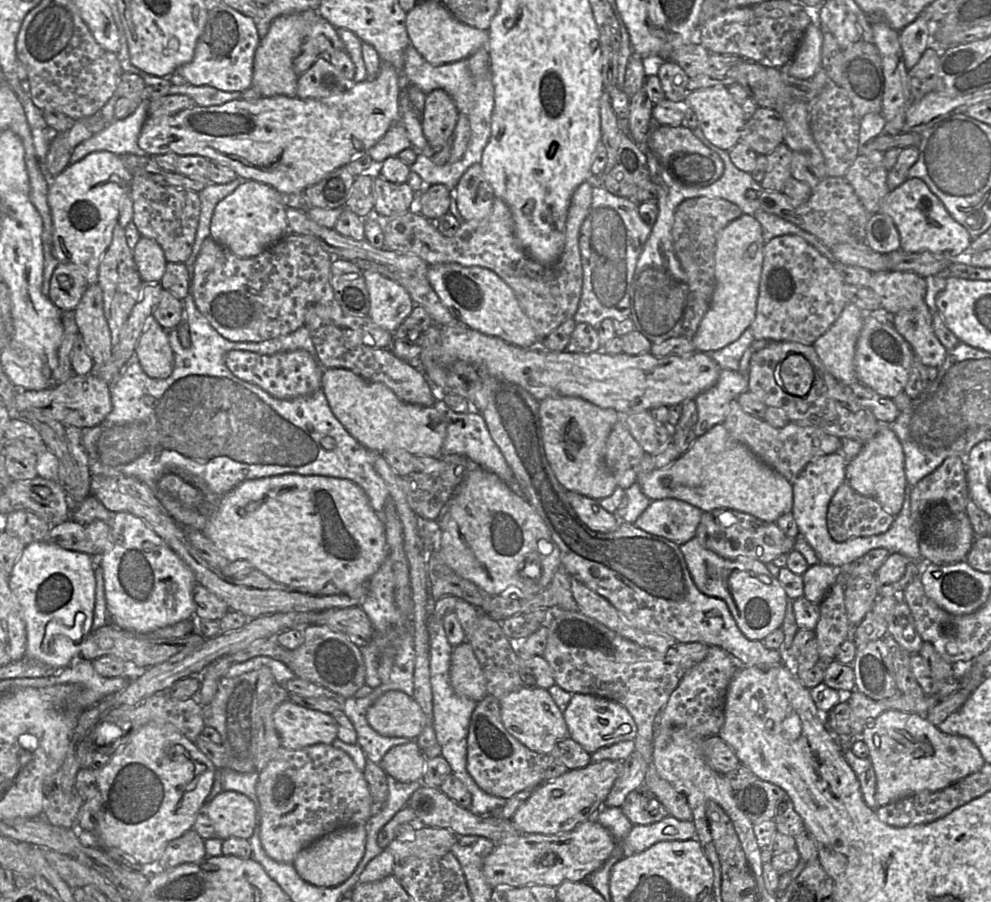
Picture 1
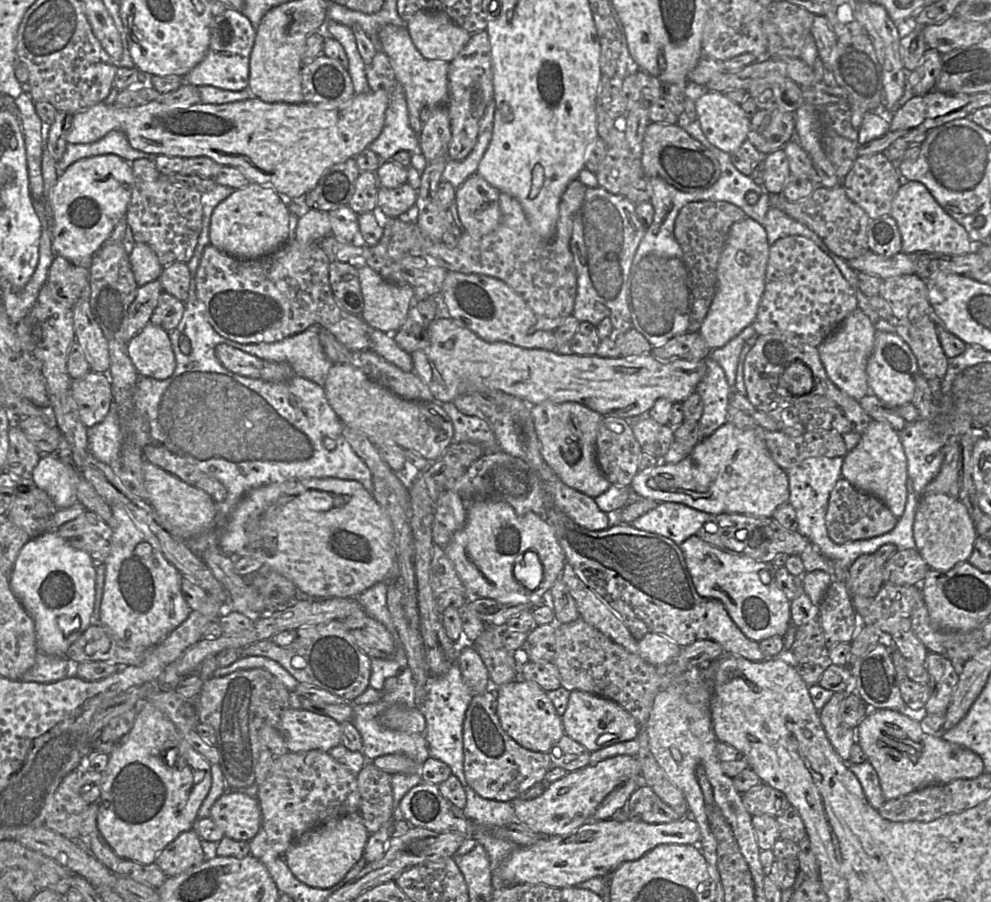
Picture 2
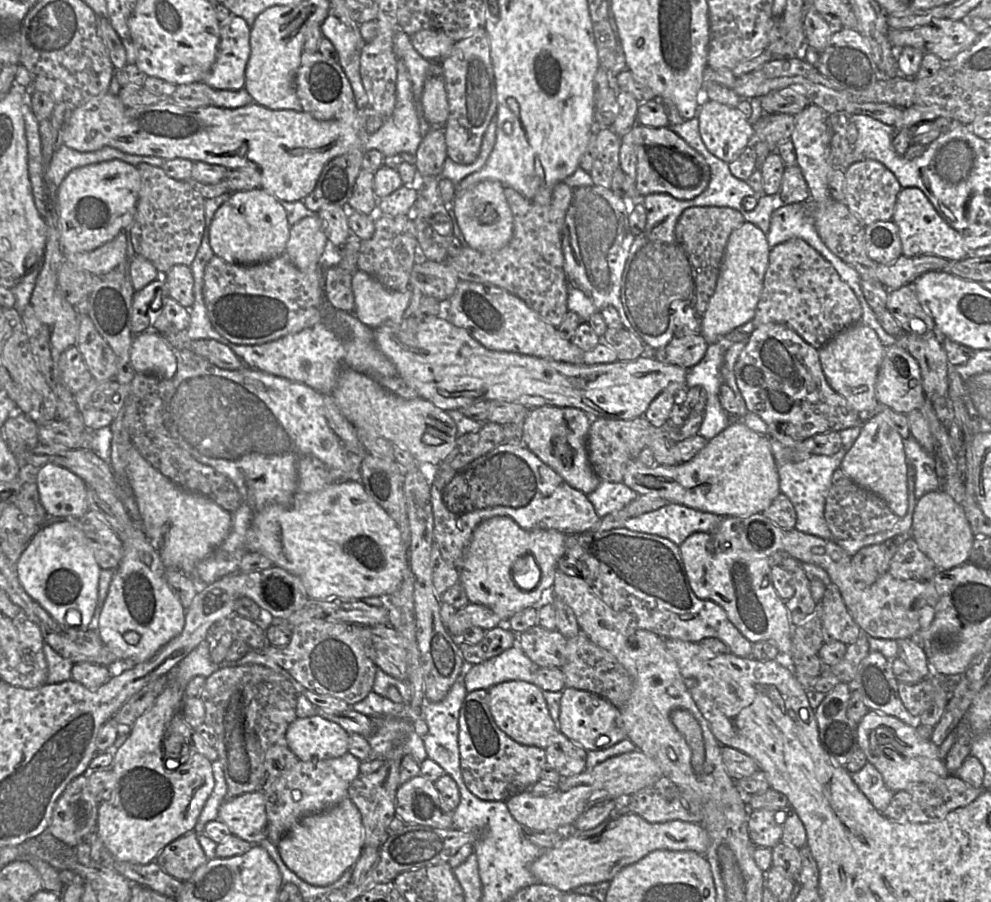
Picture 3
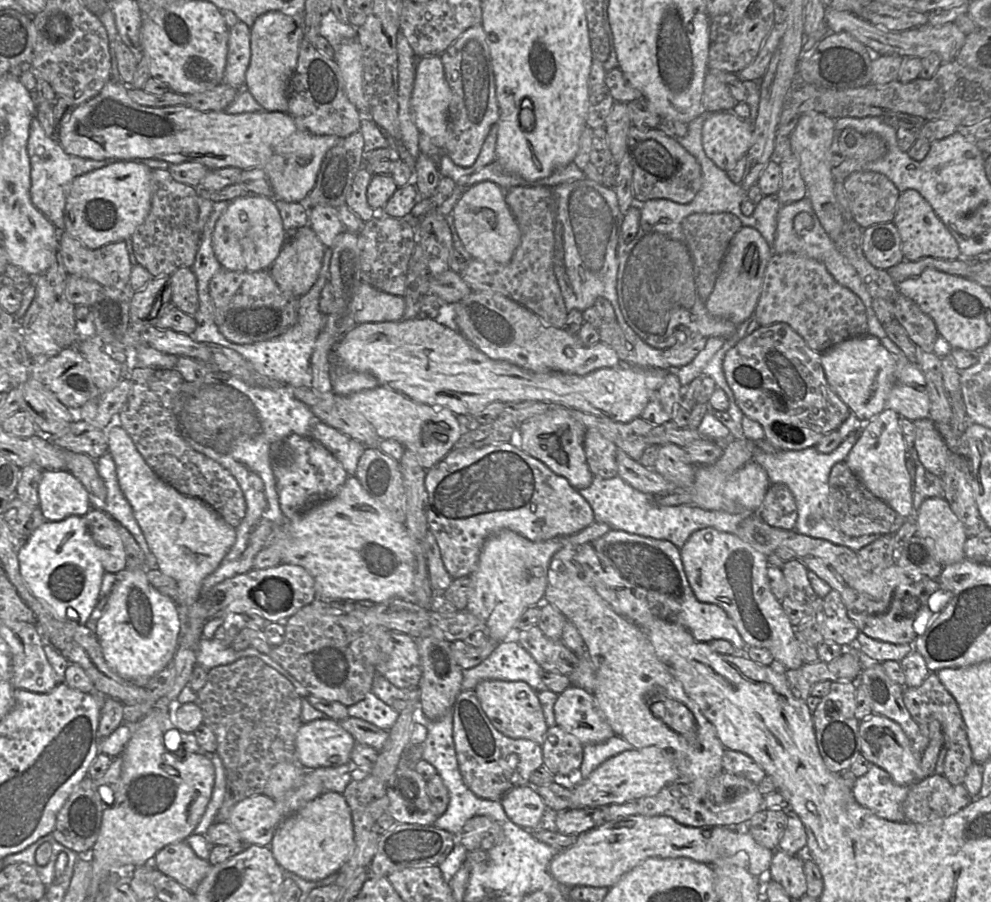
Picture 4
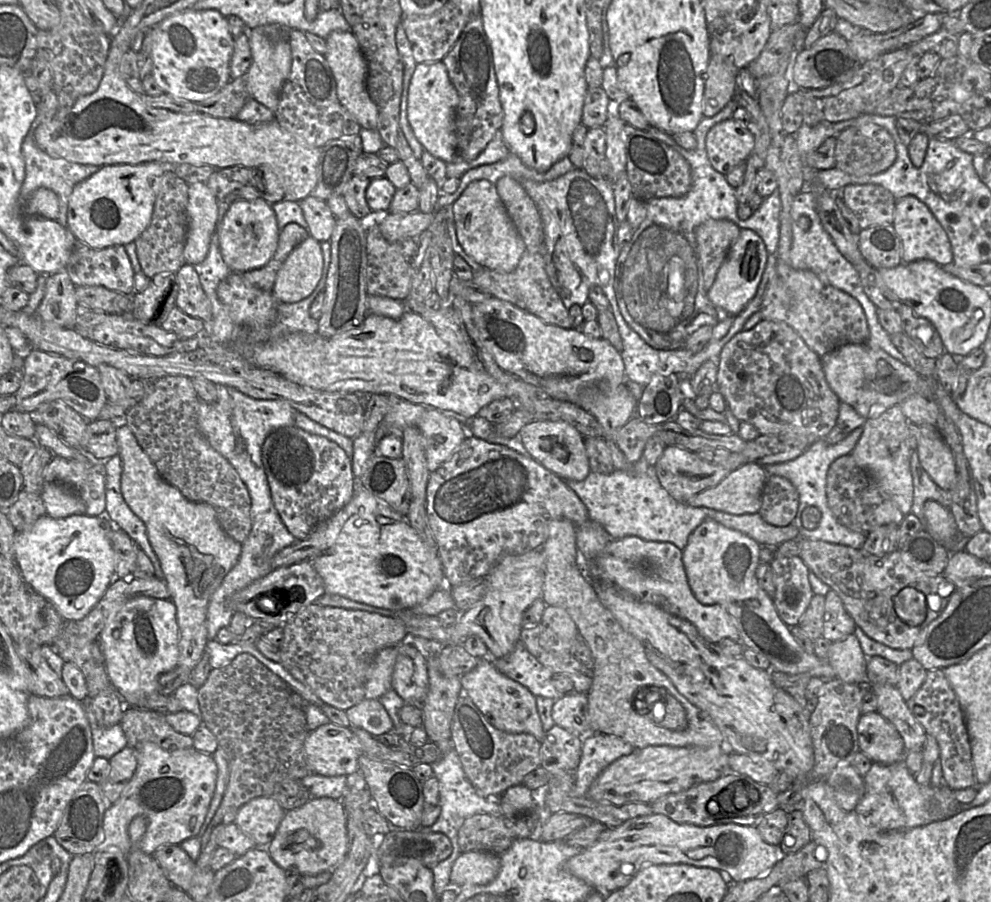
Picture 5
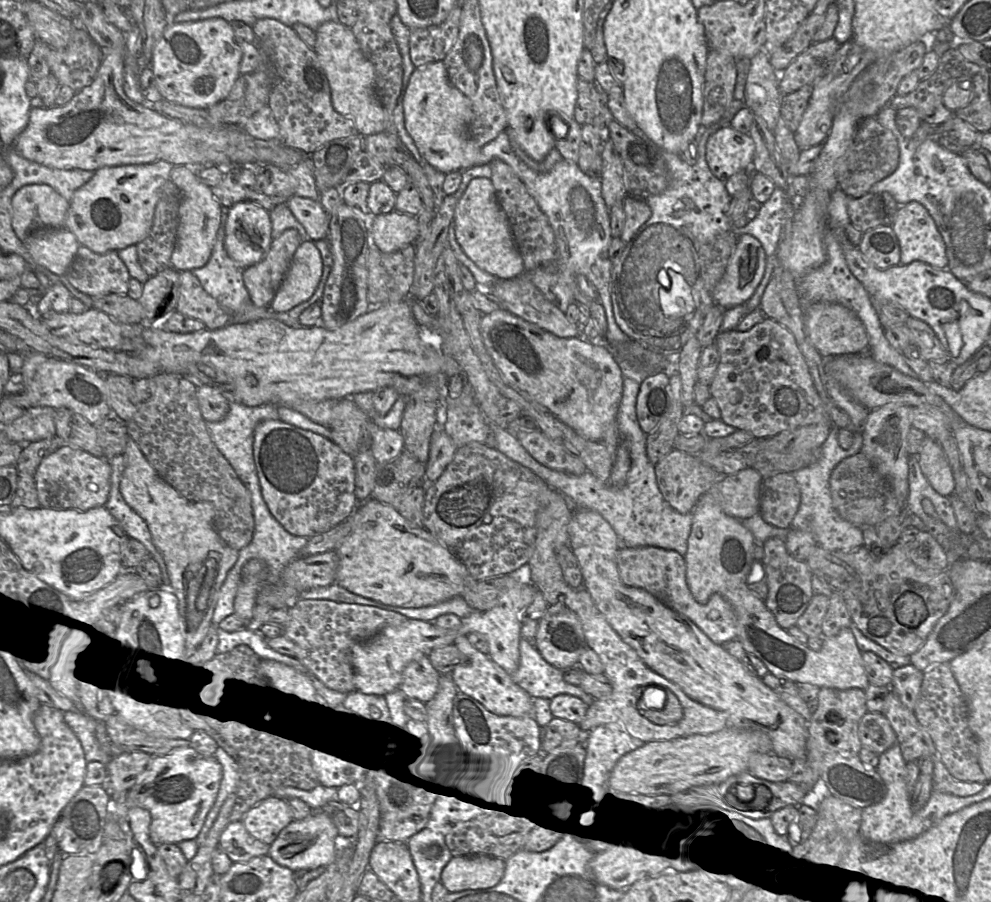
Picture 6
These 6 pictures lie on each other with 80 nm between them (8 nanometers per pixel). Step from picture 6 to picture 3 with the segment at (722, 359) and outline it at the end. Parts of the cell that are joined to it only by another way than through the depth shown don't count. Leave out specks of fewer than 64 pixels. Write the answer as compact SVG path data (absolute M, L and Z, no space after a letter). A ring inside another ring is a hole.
M779 323L766 324L752 332L735 364L736 382L748 411L758 415L767 424L770 440L776 440L786 447L794 447L816 434L861 427L865 421L865 417L854 410L846 399L829 385L818 351L789 326Z

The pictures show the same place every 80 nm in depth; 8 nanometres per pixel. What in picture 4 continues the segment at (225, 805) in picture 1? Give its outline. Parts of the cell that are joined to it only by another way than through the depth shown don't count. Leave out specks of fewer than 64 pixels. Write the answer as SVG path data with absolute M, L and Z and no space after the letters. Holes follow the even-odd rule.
M265 794L238 802L230 811L228 823L245 845L269 846L283 817L278 803Z

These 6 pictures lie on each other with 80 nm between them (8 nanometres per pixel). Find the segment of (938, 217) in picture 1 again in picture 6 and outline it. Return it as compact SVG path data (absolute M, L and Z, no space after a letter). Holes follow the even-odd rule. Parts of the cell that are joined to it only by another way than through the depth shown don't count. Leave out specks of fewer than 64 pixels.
M912 201L898 206L891 227L899 243L900 264L921 261L937 269L947 269L945 243L922 204Z

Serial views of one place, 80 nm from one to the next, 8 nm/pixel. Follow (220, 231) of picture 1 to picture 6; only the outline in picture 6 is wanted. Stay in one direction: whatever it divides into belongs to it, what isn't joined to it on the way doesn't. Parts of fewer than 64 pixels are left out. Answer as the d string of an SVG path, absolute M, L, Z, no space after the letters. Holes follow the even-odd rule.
M237 202L229 209L224 248L237 265L250 267L267 255L271 231L269 211L251 202Z

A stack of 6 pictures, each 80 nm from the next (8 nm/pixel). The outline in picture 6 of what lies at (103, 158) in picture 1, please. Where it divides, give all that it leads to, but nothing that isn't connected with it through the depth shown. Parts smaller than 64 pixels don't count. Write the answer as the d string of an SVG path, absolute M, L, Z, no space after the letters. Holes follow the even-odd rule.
M159 160L148 164L99 168L88 182L74 192L65 228L74 234L80 245L99 254L136 245L151 230L160 192L170 179L173 166L168 161Z

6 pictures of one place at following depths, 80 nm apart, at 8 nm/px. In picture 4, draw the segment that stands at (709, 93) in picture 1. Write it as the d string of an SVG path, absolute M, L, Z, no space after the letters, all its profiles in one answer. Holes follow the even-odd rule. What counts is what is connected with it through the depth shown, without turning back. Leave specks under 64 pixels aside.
M733 111L710 115L702 127L702 145L706 155L723 171L732 169L752 144L753 127Z

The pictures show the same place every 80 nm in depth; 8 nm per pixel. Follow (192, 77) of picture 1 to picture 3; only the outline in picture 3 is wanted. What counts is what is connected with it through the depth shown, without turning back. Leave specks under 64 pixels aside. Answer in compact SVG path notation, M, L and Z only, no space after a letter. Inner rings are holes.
M232 14L223 20L216 61L202 82L216 90L244 88L250 36L251 28L244 18Z

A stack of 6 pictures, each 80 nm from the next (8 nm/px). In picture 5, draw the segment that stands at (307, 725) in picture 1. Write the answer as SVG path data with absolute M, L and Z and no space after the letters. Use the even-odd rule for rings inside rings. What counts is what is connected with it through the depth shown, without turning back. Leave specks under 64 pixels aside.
M333 722L321 725L310 731L306 737L304 748L312 773L322 776L348 776L358 771L358 760L364 753L363 746L352 729Z

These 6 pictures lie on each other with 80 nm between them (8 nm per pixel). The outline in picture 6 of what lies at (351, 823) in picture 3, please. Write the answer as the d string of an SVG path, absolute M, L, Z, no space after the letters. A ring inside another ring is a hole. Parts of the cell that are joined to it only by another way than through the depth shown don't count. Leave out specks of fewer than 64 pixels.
M322 810L313 812L301 820L293 820L269 845L268 855L279 865L292 871L313 870L334 864L339 855L339 834L332 819Z

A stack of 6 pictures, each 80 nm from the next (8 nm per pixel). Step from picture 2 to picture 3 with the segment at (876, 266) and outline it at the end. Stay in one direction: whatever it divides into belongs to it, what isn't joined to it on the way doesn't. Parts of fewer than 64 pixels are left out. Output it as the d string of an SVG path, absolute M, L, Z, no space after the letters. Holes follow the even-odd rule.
M902 254L890 264L877 264L877 280L887 290L896 290L928 271L942 271L948 261L954 260L925 255L906 257Z

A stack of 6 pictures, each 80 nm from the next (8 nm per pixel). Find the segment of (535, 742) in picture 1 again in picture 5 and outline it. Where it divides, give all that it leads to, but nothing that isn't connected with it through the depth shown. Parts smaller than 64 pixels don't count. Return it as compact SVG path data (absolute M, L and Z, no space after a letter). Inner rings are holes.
M490 656L480 659L472 670L460 677L462 693L473 701L495 728L512 734L531 734L542 742L545 731L538 714L536 696L524 685L500 673L492 660Z

